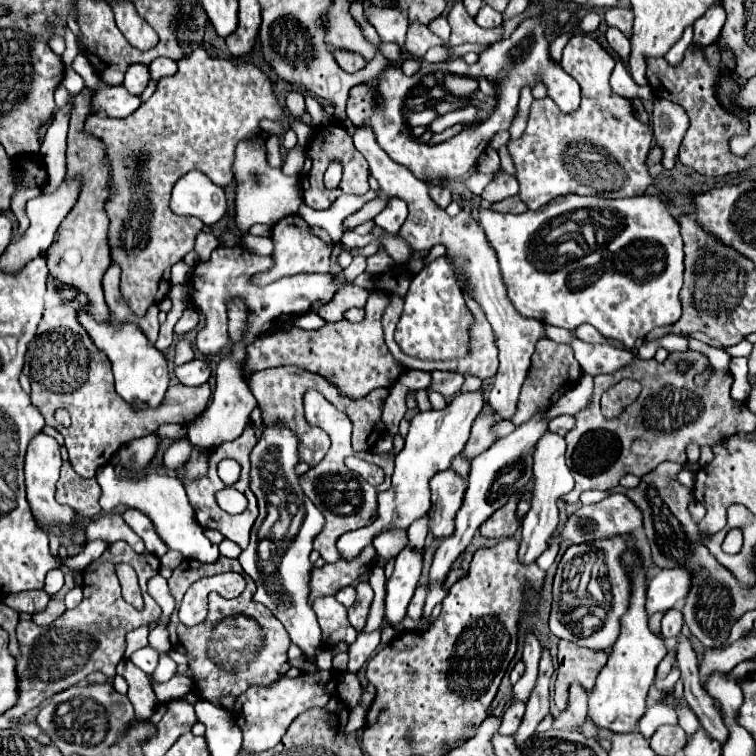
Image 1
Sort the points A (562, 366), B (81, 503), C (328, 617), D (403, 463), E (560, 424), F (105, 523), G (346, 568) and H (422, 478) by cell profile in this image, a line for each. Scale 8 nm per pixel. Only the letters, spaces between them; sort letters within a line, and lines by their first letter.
A
B
C
D H
E
F
G

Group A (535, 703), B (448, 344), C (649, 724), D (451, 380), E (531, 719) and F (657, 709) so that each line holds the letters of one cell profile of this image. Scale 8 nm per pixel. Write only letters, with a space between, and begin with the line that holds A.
A E
B
C F
D

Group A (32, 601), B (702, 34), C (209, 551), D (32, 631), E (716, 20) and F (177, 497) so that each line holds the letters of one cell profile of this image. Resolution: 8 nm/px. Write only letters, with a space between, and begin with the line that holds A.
A
B E
C F
D

